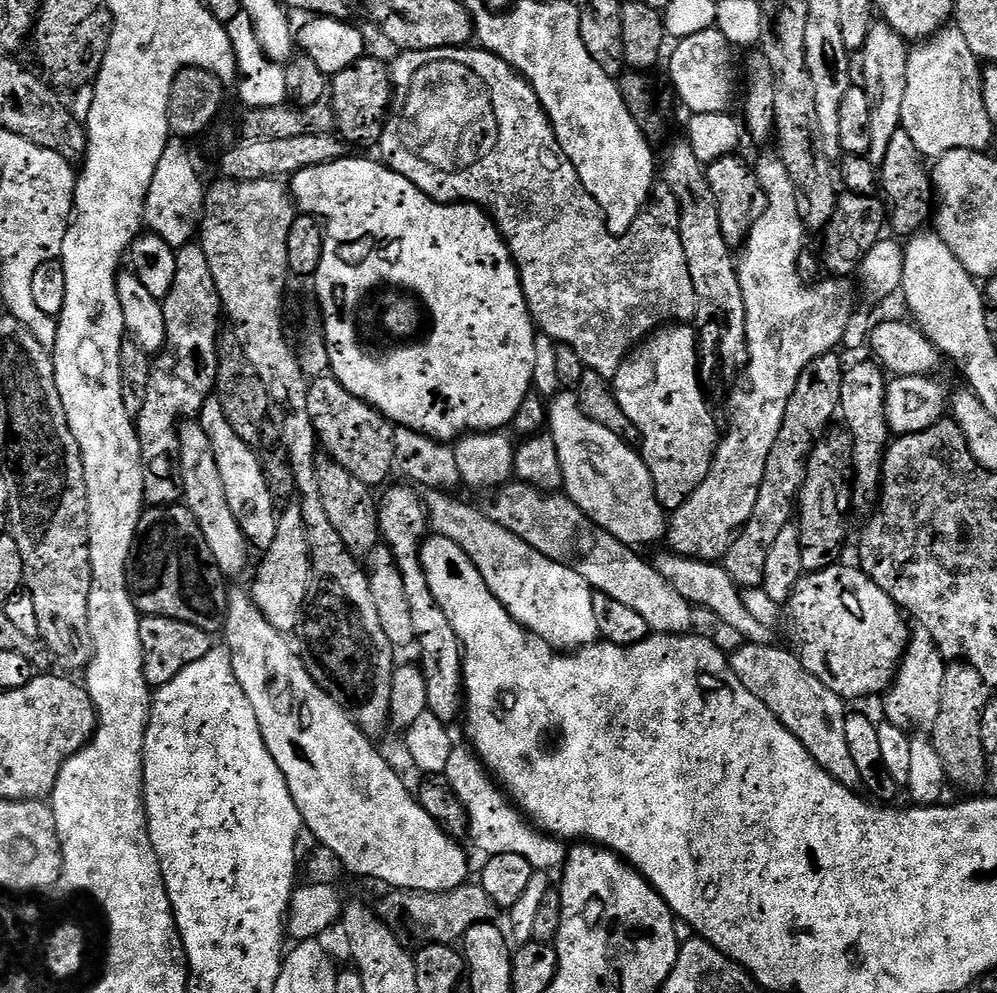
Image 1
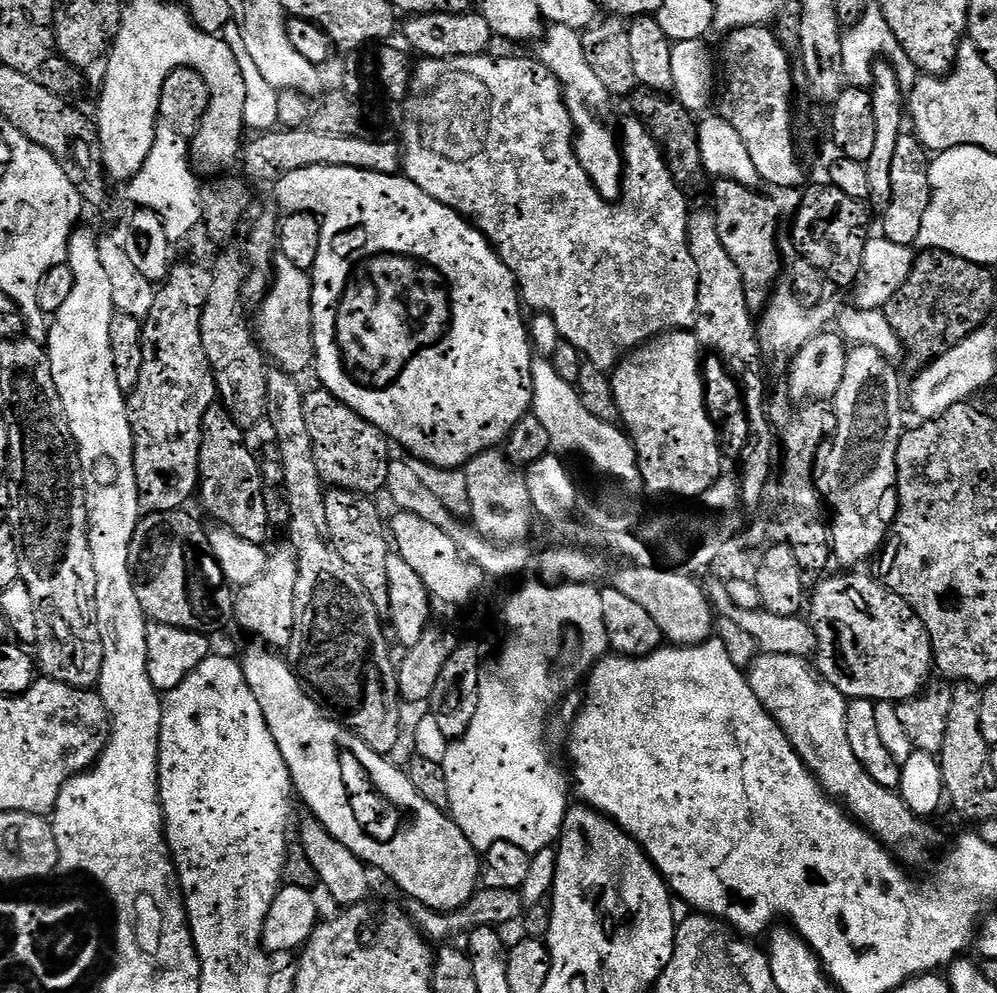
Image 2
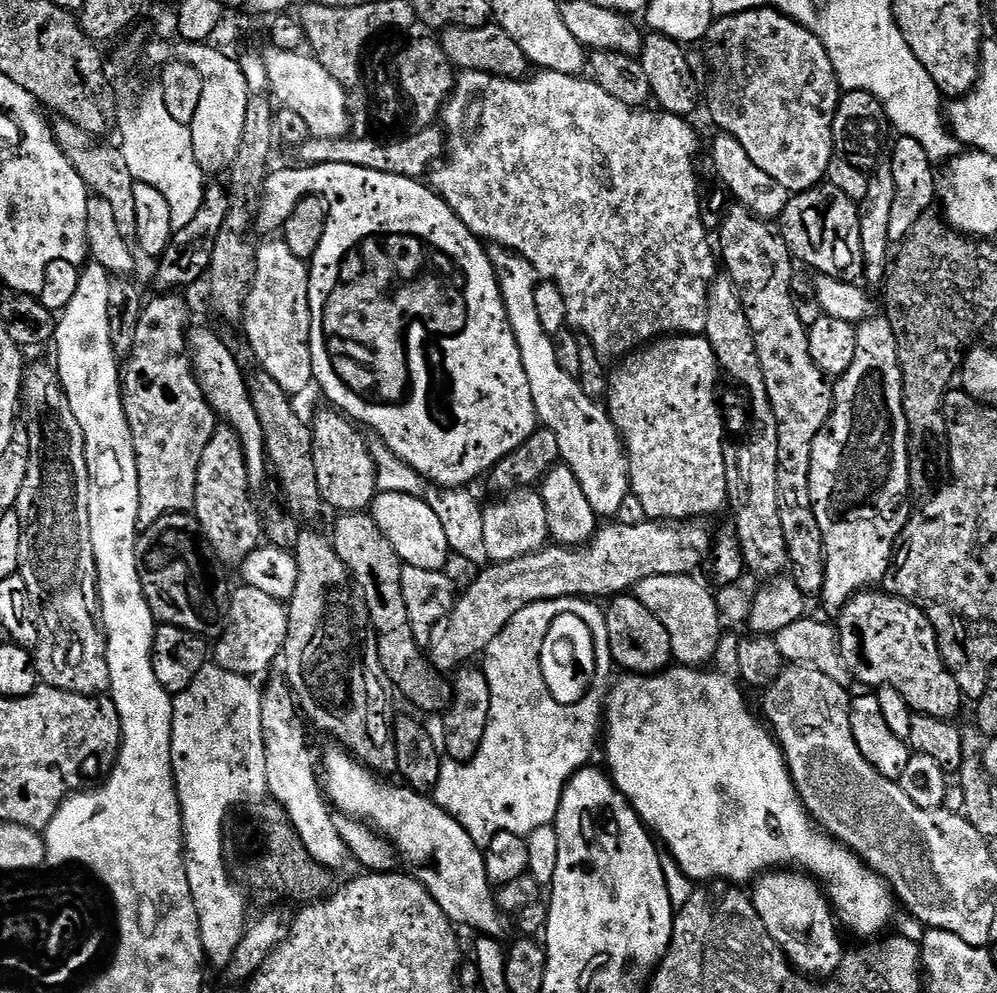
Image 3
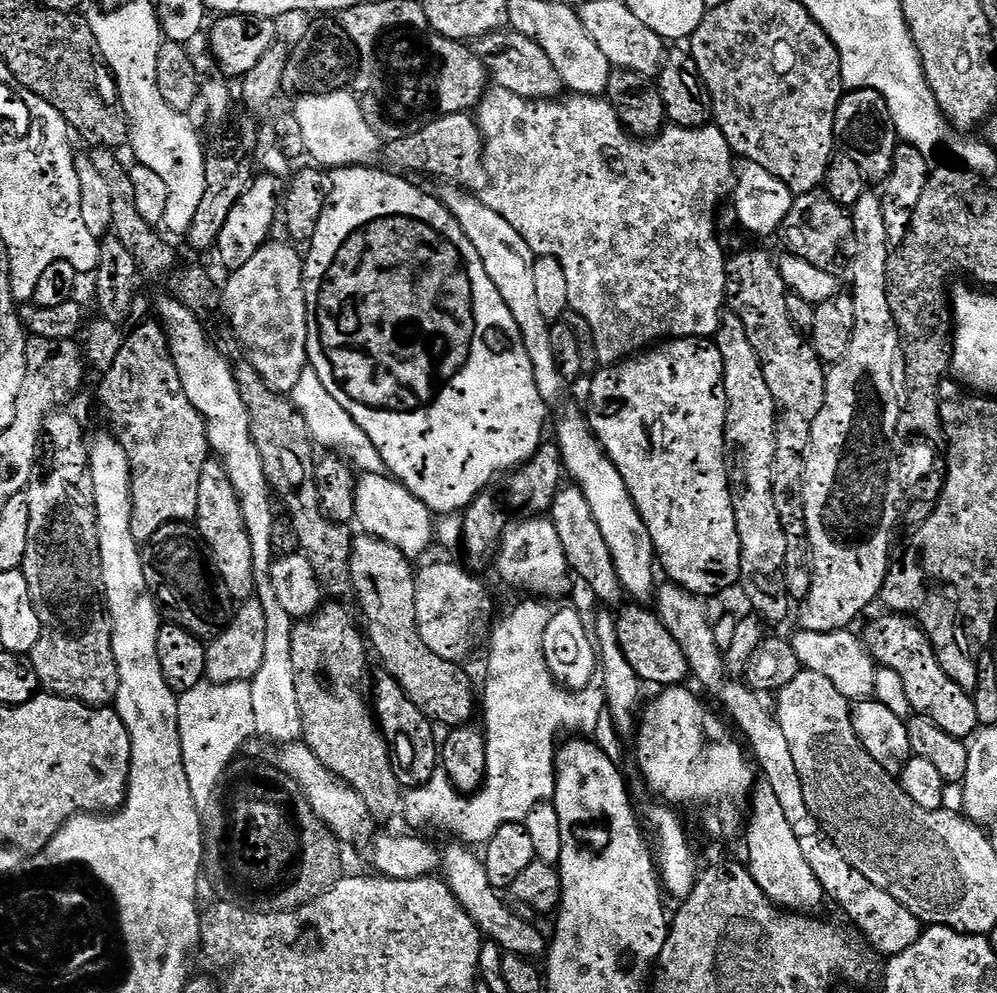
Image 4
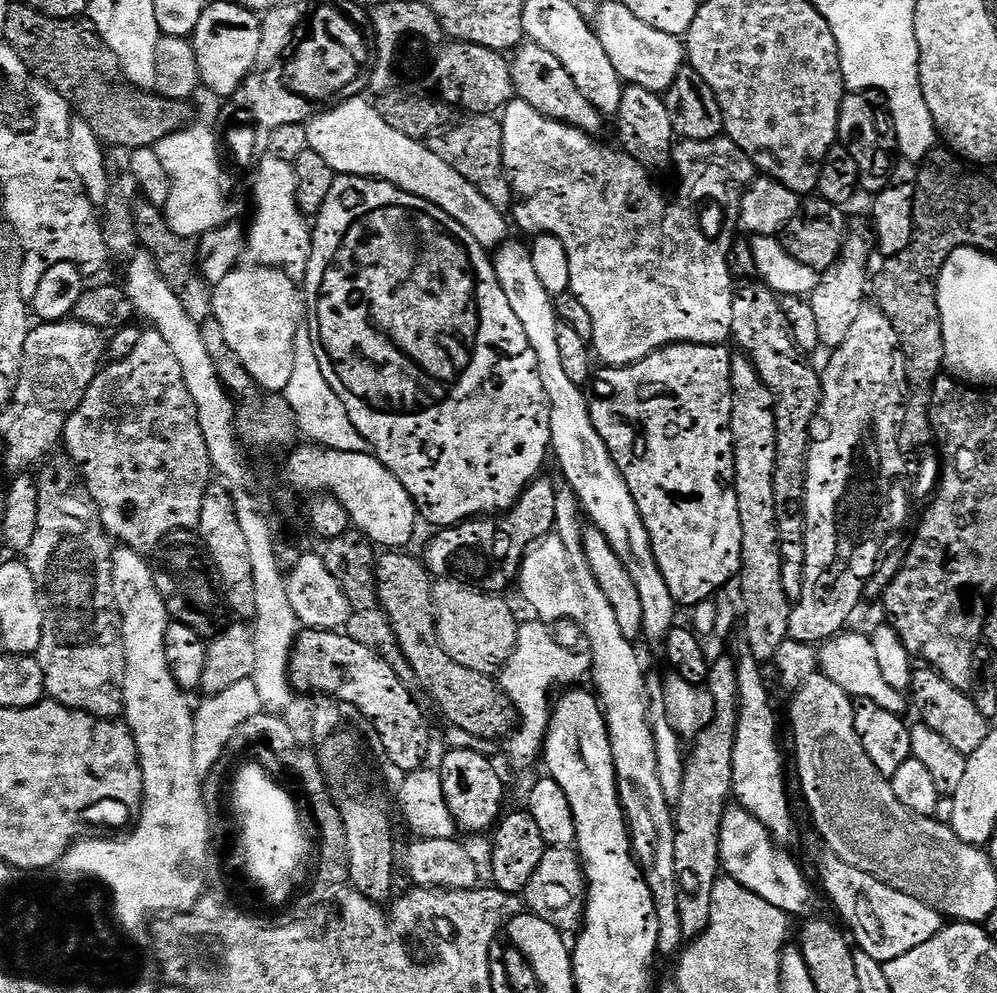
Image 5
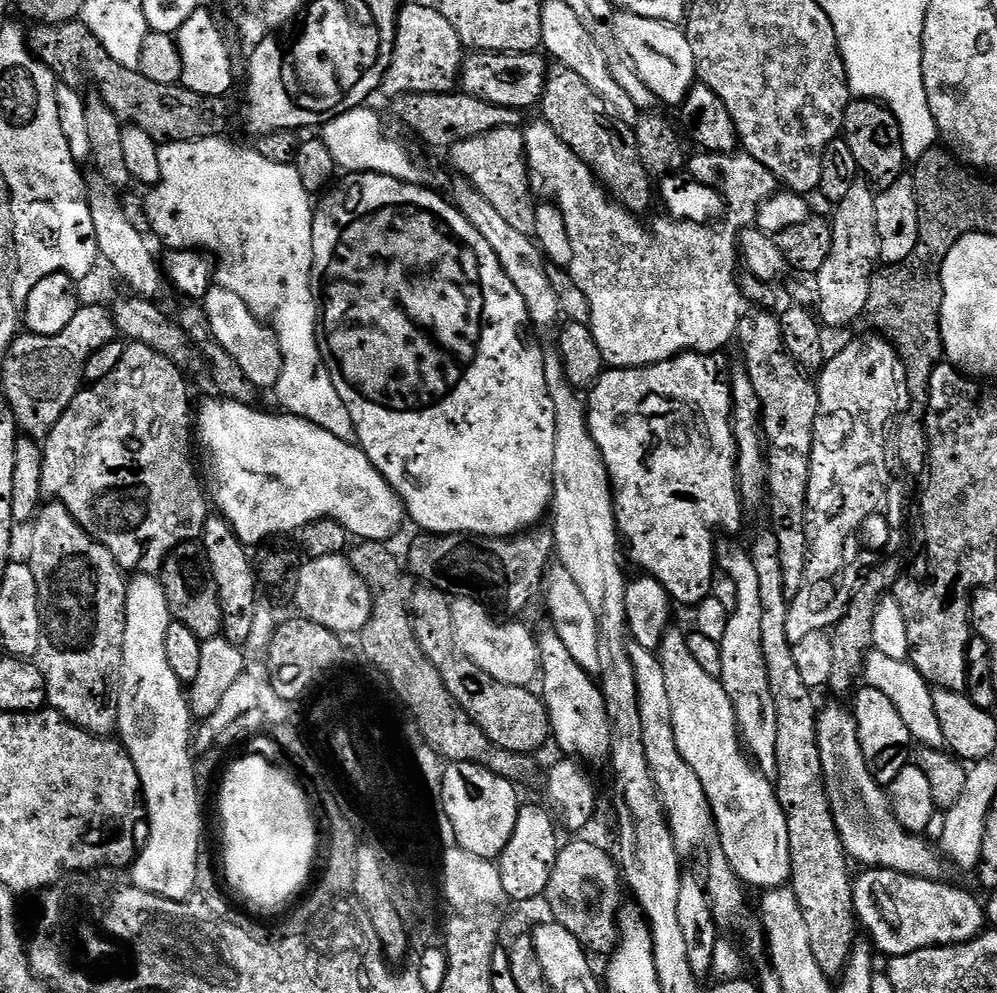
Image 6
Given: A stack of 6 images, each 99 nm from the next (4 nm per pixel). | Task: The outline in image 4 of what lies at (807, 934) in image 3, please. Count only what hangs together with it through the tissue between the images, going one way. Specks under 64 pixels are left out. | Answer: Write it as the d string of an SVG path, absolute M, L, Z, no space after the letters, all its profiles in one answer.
M766 782L757 783L750 801L750 815L746 820L748 832L748 872L758 882L762 894L781 910L806 910L815 904L825 903L826 897L814 870L802 855L802 846L798 846L798 837L786 822L786 813L778 802L778 794Z

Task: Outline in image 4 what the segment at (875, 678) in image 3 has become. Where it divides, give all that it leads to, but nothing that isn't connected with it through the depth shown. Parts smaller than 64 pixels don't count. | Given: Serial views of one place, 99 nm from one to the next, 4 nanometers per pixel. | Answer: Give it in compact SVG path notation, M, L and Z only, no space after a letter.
M883 615L862 632L864 647L868 649L872 659L879 667L894 670L894 674L902 678L902 686L906 686L906 694L915 715L930 718L934 726L942 726L946 734L959 740L967 741L975 737L981 727L978 710L974 710L974 702L965 688L958 686L949 678L946 670L942 670L932 644L928 641L928 635L915 620L907 616Z

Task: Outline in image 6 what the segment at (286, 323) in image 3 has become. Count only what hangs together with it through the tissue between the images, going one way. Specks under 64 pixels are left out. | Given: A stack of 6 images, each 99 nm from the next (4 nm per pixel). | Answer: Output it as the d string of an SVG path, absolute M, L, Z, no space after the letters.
M219 286L212 287L205 294L202 307L212 339L220 343L222 350L226 350L226 354L230 354L230 358L234 358L238 366L242 366L242 374L250 378L250 382L257 390L275 389L278 378L282 374L284 361L275 330L261 317L255 316L250 306L246 306L246 302L238 298L238 294Z

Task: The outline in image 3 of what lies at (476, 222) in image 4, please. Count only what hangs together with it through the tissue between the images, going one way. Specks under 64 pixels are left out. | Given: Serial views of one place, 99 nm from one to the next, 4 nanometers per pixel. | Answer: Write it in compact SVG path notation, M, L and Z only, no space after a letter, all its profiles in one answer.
M493 247L490 255L500 283L508 321L522 354L522 366L526 370L526 382L530 382L530 394L534 398L539 423L554 430L558 437L560 459L570 470L574 470L574 478L582 482L582 490L586 493L586 498L590 498L590 506L594 506L597 517L619 517L616 515L619 514L624 499L629 499L630 496L628 453L624 450L624 442L607 411L583 393L577 377L566 374L566 370L558 366L553 333L542 326L538 319L538 305L534 302L538 270L530 266L526 258L517 256L506 248Z

